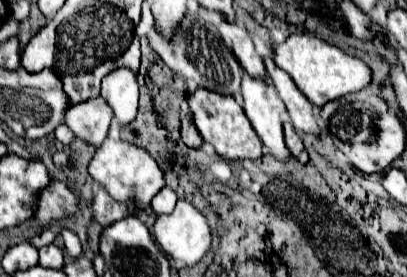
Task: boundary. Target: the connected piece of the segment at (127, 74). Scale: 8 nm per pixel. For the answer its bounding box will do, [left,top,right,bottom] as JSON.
[102,67,138,125]

